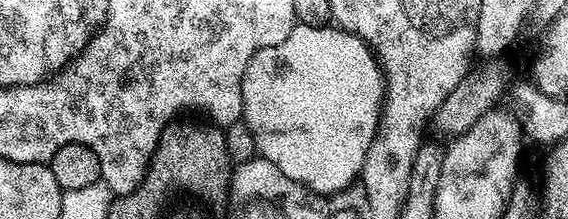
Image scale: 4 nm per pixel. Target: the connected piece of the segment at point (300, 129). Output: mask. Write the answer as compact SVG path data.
M297 24L279 46L267 46L253 55L241 81L245 103L243 123L256 138L258 153L283 170L287 178L302 184L310 193L322 192L329 198L360 177L381 118L385 77L373 52L357 35L336 26L316 28Z

